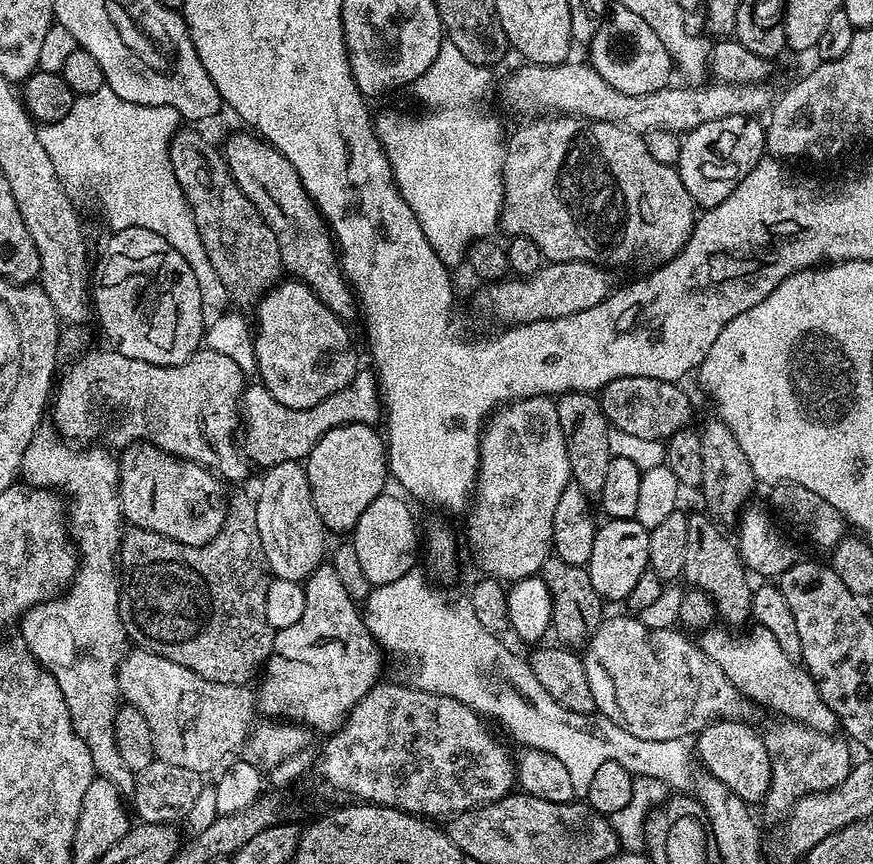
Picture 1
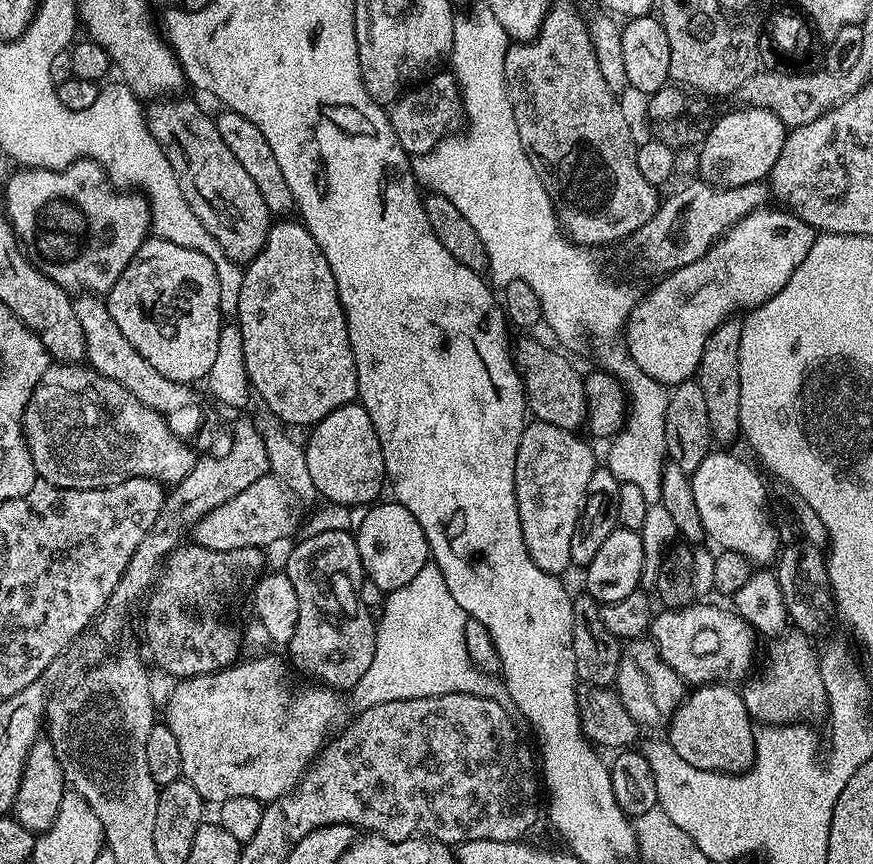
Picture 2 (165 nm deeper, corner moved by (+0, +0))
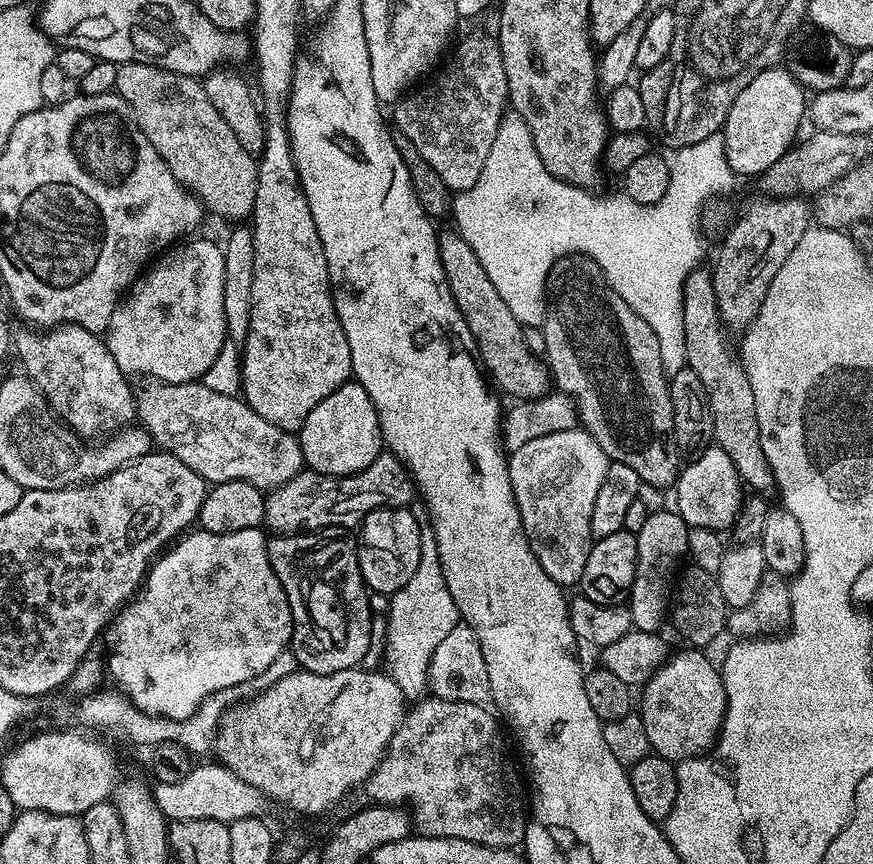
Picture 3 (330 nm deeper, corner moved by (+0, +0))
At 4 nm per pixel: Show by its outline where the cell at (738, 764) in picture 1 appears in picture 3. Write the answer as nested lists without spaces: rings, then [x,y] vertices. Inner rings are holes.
[[[685,647],[685,652],[669,655],[667,661],[653,672],[647,684],[643,685],[638,696],[638,714],[642,718],[642,726],[646,726],[646,738],[650,738],[650,746],[655,755],[673,762],[687,760],[690,756],[703,756],[724,727],[724,715],[728,709],[726,692],[722,686],[720,669],[704,657],[703,651],[695,647]]]

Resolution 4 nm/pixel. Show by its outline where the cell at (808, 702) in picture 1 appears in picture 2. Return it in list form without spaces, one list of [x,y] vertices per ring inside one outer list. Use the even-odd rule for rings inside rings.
[[[693,602],[687,608],[657,611],[652,618],[650,636],[661,658],[688,686],[743,681],[758,660],[758,633],[735,611],[727,612],[716,604]]]

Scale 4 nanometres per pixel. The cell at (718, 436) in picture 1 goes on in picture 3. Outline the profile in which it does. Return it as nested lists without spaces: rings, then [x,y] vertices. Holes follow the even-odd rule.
[[[795,196],[763,199],[750,201],[748,209],[733,222],[720,244],[716,265],[710,268],[720,323],[729,333],[747,332],[758,310],[762,310],[762,302],[766,302],[766,290],[770,290],[774,274],[782,270],[782,262],[790,258],[790,250],[802,242],[802,234],[810,227],[810,204],[804,201],[807,199]]]

